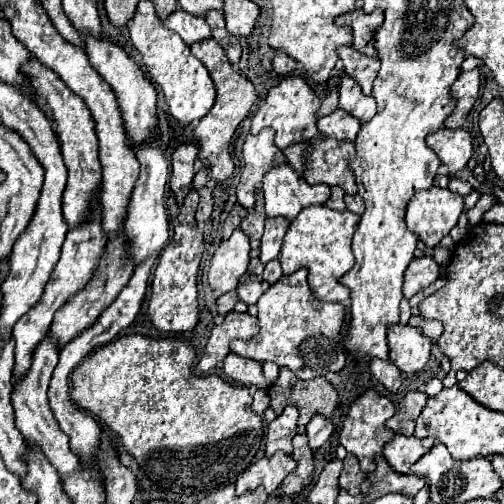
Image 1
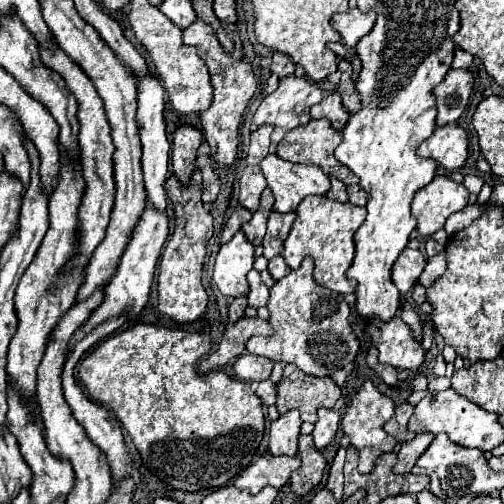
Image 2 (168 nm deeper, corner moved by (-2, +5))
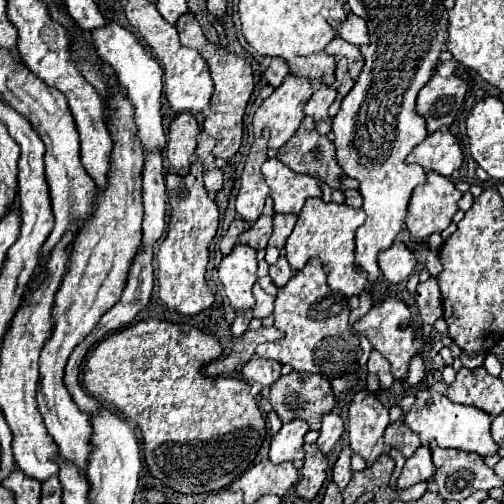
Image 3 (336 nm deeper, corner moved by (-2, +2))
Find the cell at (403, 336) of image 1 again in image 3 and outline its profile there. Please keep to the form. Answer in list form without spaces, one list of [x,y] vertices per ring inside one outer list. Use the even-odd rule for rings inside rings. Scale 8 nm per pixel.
[[[382,298],[380,304],[372,306],[372,310],[354,324],[354,330],[358,334],[364,334],[372,342],[372,346],[392,364],[392,376],[396,380],[406,376],[410,358],[418,352],[414,348],[414,330],[412,330],[410,320],[412,320],[412,314],[404,302],[400,302],[396,298]]]

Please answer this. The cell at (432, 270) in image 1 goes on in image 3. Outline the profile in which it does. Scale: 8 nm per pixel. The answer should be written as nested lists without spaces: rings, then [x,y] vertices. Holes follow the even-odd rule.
[[[396,240],[388,250],[378,256],[380,270],[390,284],[400,284],[410,278],[416,270],[416,256],[406,248],[404,242]]]

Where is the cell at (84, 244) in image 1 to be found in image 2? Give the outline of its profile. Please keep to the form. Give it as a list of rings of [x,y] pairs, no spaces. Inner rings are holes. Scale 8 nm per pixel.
[[[40,45],[40,59],[44,63],[44,67],[48,67],[50,71],[56,71],[64,81],[66,87],[74,93],[76,101],[78,101],[78,123],[80,123],[80,131],[78,131],[78,145],[82,151],[82,167],[84,167],[84,179],[86,179],[86,193],[80,205],[80,229],[78,229],[78,247],[80,253],[74,257],[74,265],[78,263],[88,263],[90,255],[94,253],[94,249],[98,247],[98,243],[102,243],[102,239],[106,237],[106,227],[110,221],[110,213],[112,213],[112,205],[114,205],[114,173],[112,173],[112,153],[114,153],[114,145],[112,145],[112,137],[110,137],[110,125],[104,113],[104,103],[98,97],[92,81],[86,77],[86,73],[74,65],[74,61],[56,45]]]

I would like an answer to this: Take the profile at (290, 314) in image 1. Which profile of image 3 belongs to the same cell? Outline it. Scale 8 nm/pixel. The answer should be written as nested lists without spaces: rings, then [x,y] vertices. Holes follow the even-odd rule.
[[[310,258],[306,266],[278,290],[274,302],[274,326],[284,332],[284,338],[280,338],[278,346],[258,346],[256,356],[290,364],[296,372],[322,374],[324,378],[352,372],[352,366],[360,358],[360,342],[358,336],[348,330],[348,314],[350,306],[346,296],[328,288],[320,260]]]

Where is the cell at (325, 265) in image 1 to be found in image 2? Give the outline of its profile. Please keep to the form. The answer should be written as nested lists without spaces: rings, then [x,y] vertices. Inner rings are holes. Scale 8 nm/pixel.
[[[304,197],[296,209],[296,221],[292,225],[290,235],[284,241],[282,257],[290,269],[298,269],[304,257],[312,257],[316,261],[314,279],[318,285],[328,287],[338,293],[354,293],[356,283],[346,277],[346,269],[354,259],[354,233],[360,223],[366,219],[366,207],[356,207],[352,203],[338,203],[322,197]]]

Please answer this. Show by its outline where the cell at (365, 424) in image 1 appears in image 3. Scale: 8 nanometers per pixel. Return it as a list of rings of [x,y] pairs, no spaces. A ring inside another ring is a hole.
[[[360,390],[348,410],[348,440],[354,454],[366,460],[366,466],[384,454],[382,434],[390,424],[388,408],[368,390]]]

